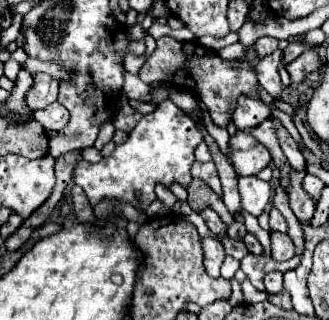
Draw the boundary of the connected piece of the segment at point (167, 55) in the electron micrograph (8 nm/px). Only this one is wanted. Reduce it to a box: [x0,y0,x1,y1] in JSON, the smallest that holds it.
[139,36,261,128]

